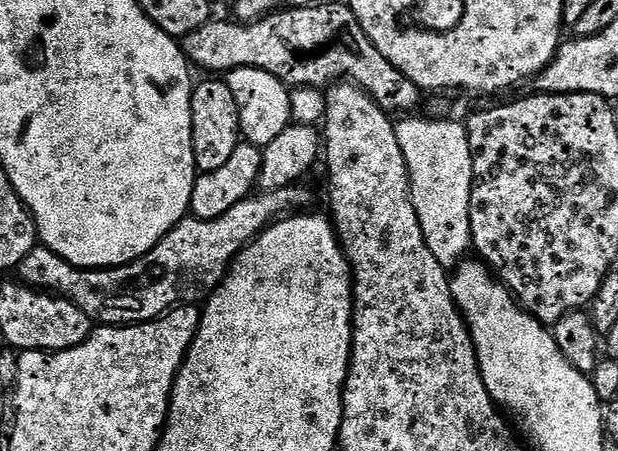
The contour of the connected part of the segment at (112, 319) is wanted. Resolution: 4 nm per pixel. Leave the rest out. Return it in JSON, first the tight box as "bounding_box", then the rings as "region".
{"bounding_box":[19,184,313,326],"region":[[[305,184],[254,192],[239,200],[235,208],[227,208],[227,212],[215,220],[185,217],[139,260],[104,270],[85,270],[39,244],[23,256],[19,278],[24,285],[69,299],[89,319],[102,326],[149,322],[182,304],[197,304],[208,299],[221,285],[233,259],[253,239],[258,238],[274,220],[294,212],[308,211],[312,202],[313,194]]]}

